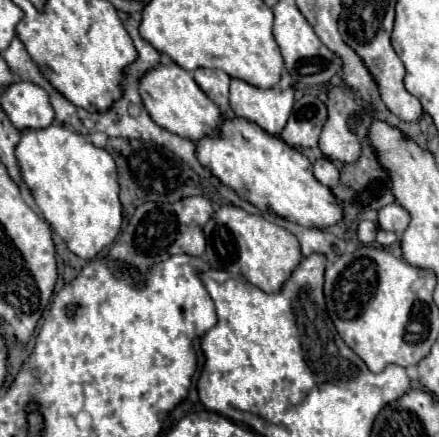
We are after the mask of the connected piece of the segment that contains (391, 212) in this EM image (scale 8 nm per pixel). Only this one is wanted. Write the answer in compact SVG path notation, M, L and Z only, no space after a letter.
M392 203L392 205L386 205L384 209L380 209L378 223L380 223L382 229L394 231L400 237L404 233L404 229L408 227L408 223L410 223L410 215L402 205Z

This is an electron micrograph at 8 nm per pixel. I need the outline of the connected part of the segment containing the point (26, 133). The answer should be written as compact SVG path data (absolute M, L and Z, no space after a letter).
M52 123L46 129L22 129L20 133L16 159L40 213L72 253L82 259L98 257L114 243L122 227L118 175L112 155L60 123Z

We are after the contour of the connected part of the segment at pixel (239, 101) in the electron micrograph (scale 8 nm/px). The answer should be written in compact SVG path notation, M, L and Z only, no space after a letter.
M242 79L230 83L230 107L232 111L256 123L270 135L280 135L294 105L294 89L258 89Z

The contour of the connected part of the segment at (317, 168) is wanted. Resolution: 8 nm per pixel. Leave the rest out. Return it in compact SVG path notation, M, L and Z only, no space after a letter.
M318 159L316 163L314 163L314 175L316 175L316 179L320 181L320 183L324 183L324 185L328 185L328 187L336 187L338 185L338 169L334 167L334 163L330 161L330 159Z

